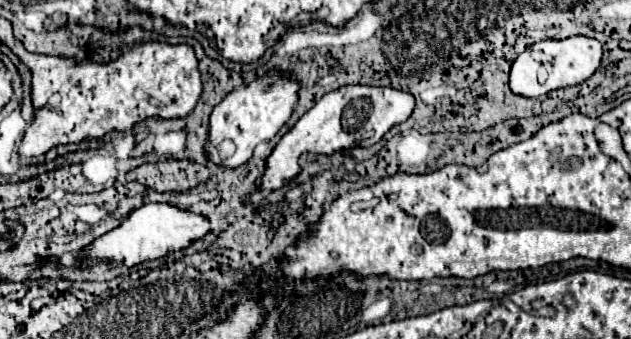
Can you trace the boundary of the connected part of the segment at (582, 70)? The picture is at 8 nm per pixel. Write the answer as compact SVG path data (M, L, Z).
M576 35L562 41L540 41L534 47L528 47L512 65L510 71L510 89L520 97L542 97L550 91L574 87L590 79L602 63L602 45L596 39Z

